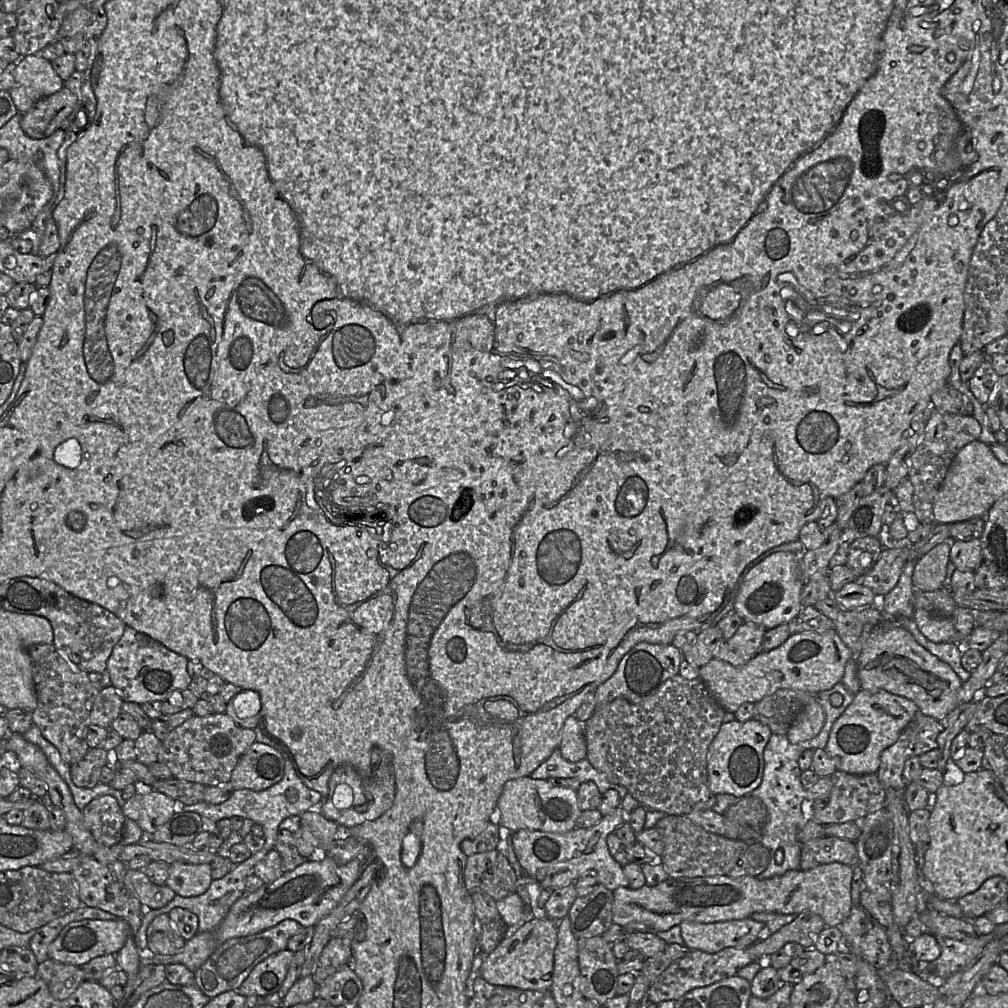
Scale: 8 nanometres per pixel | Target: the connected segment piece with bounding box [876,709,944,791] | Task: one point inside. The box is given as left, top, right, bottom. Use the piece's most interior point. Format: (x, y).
(920, 735)

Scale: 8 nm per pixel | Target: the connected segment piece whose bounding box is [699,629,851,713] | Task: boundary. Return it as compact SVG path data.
M835 629L823 633L801 632L791 635L780 646L759 652L742 666L712 659L699 668L699 678L725 712L735 713L743 703L757 703L779 689L818 693L842 681L851 652Z

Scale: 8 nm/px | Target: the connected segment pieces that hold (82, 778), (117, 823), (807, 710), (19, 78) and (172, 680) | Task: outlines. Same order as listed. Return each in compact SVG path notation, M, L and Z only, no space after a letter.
M90 748L78 762L70 765L73 782L80 788L94 788L100 783L101 771L109 764L109 754L103 748Z
M113 796L93 799L82 813L86 827L98 843L107 847L121 843L126 817Z
M817 699L806 704L789 727L786 737L792 744L810 740L821 731L825 713Z
M27 55L13 63L16 64L15 83L9 92L20 113L26 113L40 99L64 87L64 81L53 69L51 61L42 56Z
M126 626L122 637L108 659L107 671L109 672L112 686L119 691L124 702L142 705L152 701L167 701L174 691L188 689L192 677L188 674L187 665L188 659L185 656L168 649L150 636Z

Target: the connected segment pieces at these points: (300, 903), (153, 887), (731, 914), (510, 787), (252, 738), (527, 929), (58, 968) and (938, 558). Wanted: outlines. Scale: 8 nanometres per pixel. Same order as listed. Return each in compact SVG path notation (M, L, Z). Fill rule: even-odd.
M328 856L323 859L307 859L274 882L264 884L257 891L242 896L230 907L226 917L215 929L197 933L186 941L183 950L178 954L155 955L154 958L163 965L182 964L194 973L218 946L231 938L259 933L285 919L293 919L303 927L313 927L338 905L362 871L362 863L358 859L352 859L346 864L338 864Z
M127 869L125 884L150 909L159 909L171 902L176 893L166 884L153 884L142 870Z
M832 862L810 870L790 870L780 876L759 879L757 876L732 878L728 875L693 878L668 878L656 886L645 884L638 889L618 887L613 891L612 919L632 932L662 932L684 921L711 923L737 920L750 917L756 912L795 914L810 912L822 917L828 927L838 927L850 914L852 908L851 881L853 868L849 865Z
M530 776L507 781L497 806L501 811L500 825L511 832L522 829L544 832L565 833L576 828L577 819L582 814L577 792L571 788L553 785L544 779Z
M226 713L193 716L161 741L158 762L165 764L175 779L219 786L230 782L240 757L255 741L258 742L256 730L242 728Z
M545 917L533 918L518 928L509 928L506 936L483 961L479 976L493 985L549 991L553 982L558 926L559 923Z
M51 959L38 965L35 976L47 984L57 1004L71 996L85 981L80 966L63 964Z
M943 541L926 552L913 569L914 591L933 591L943 586L951 546Z

